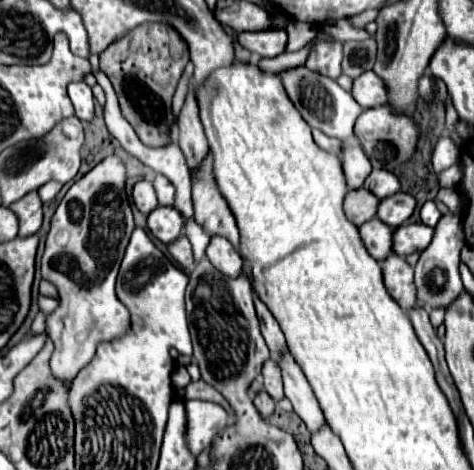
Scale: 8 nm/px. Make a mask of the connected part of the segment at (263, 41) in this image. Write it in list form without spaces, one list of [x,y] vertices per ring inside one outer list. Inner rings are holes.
[[[262,30],[262,32],[240,32],[238,42],[250,50],[252,54],[258,54],[262,58],[274,58],[282,52],[286,52],[288,36],[284,30]]]

